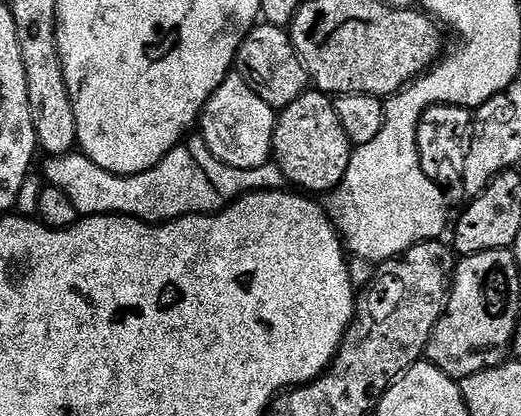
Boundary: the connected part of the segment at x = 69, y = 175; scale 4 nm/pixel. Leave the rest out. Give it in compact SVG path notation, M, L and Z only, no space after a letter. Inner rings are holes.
M185 144L176 146L155 168L145 173L128 175L123 179L99 168L94 161L80 152L65 154L61 158L48 157L45 162L44 181L64 191L75 204L78 215L82 217L114 213L118 207L115 205L119 202L119 194L123 197L120 213L154 224L173 221L191 214L215 214L223 206L219 192L215 192L215 184L207 180L207 172L199 168L195 156L191 156L189 147Z

